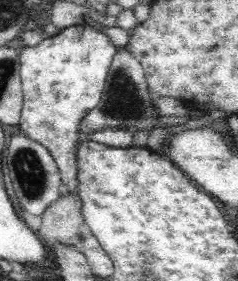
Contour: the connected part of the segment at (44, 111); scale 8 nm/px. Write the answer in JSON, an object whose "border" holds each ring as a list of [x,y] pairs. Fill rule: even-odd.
{"border":[[[94,18],[94,24],[76,24],[60,29],[59,34],[42,39],[36,46],[22,46],[18,50],[23,97],[17,130],[40,143],[53,158],[61,180],[61,197],[76,195],[75,146],[82,137],[78,124],[98,104],[105,87],[107,68],[117,49],[106,34],[106,27],[96,20],[98,18]]]}

